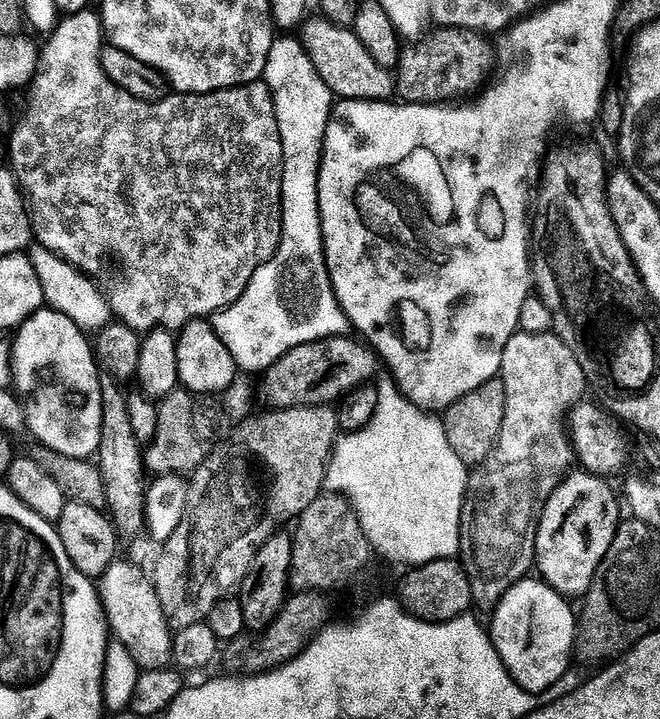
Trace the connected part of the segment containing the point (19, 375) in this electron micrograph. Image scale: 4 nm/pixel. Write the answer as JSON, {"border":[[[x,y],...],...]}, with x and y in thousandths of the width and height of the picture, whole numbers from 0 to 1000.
{"border":[[[73,426],[62,428],[59,434],[50,434],[23,458],[23,467],[24,474],[20,471],[15,478],[18,534],[33,563],[39,595],[62,612],[68,624],[86,629],[88,633],[124,640],[144,636],[152,627],[158,555],[152,535],[155,517],[142,497],[142,484],[135,469],[100,437],[80,433]]]}

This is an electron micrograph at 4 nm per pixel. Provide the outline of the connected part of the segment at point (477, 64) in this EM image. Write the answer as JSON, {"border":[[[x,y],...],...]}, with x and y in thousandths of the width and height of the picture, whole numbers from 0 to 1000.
{"border":[[[697,39],[658,45],[641,58],[632,60],[626,72],[611,74],[603,96],[603,134],[608,140],[620,145],[671,145],[683,140],[689,128],[700,128],[733,108],[735,51],[729,46],[702,45]]]}

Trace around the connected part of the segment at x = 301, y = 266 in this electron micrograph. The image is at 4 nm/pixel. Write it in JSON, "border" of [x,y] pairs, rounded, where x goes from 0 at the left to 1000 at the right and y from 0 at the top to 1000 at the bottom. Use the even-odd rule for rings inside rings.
{"border":[[[424,54],[414,60],[398,103],[412,128],[430,216],[421,296],[427,314],[424,341],[409,364],[388,377],[367,414],[324,441],[330,470],[348,487],[365,519],[398,520],[442,484],[500,467],[520,467],[530,456],[497,388],[482,275],[485,217],[491,211],[491,188],[503,163],[506,135],[500,120],[488,114],[459,60],[453,54]]]}

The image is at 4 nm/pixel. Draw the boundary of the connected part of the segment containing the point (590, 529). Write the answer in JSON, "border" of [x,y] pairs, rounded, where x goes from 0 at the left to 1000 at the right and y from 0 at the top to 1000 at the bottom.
{"border":[[[873,654],[868,662],[856,661],[847,669],[836,684],[827,690],[821,705],[815,712],[815,727],[809,734],[812,751],[811,789],[826,812],[848,825],[856,832],[883,830],[889,825],[891,816],[897,814],[900,798],[918,776],[924,759],[933,747],[933,739],[939,736],[942,719],[939,719],[939,701],[933,697],[933,690],[927,686],[927,679],[920,666],[900,662],[894,656]]]}

